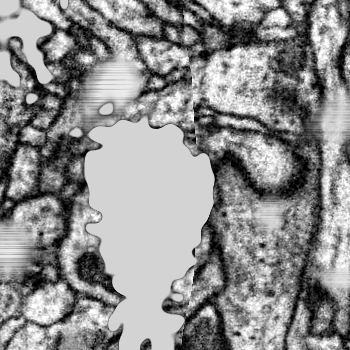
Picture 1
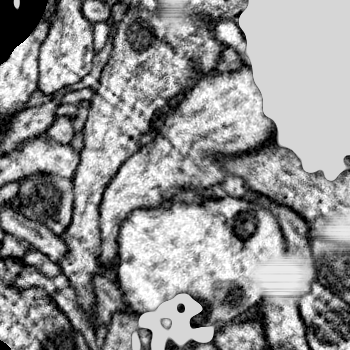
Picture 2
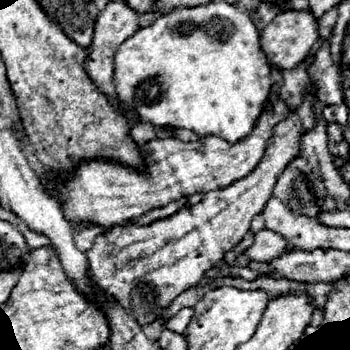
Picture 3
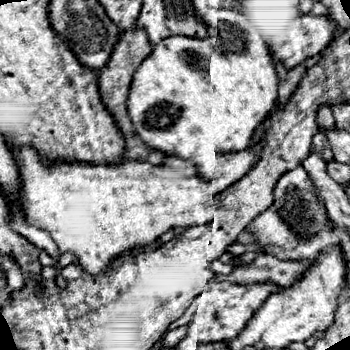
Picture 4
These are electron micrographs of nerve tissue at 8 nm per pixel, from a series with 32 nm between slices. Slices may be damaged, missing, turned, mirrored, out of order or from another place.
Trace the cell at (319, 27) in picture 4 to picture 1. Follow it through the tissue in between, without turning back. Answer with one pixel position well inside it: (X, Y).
(39, 222)

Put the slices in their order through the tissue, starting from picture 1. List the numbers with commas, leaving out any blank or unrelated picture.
1, 3, 2, 4

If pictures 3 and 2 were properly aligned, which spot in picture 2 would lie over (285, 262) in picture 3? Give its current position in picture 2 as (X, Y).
(37, 123)

